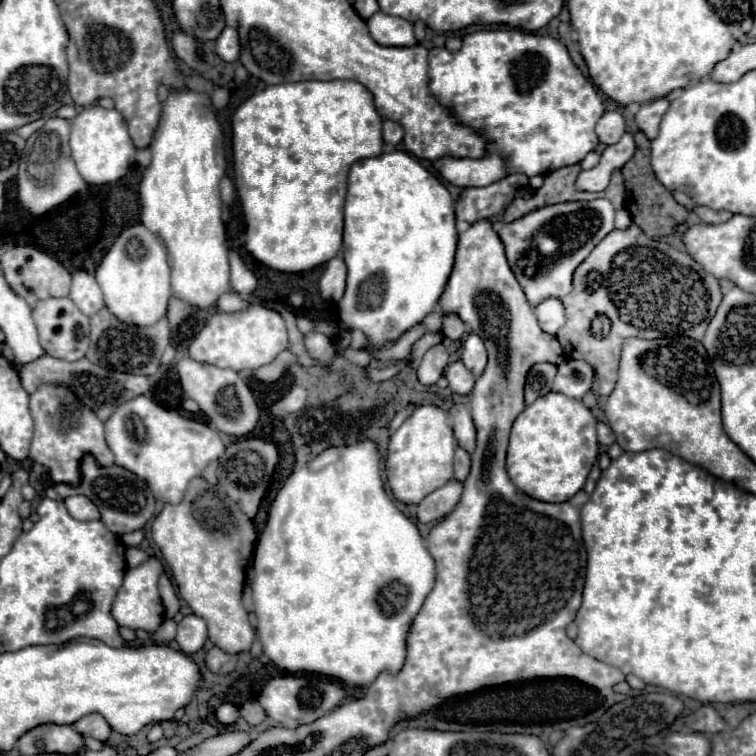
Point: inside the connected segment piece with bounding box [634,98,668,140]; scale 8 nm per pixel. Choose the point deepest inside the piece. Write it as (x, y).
(648, 117)

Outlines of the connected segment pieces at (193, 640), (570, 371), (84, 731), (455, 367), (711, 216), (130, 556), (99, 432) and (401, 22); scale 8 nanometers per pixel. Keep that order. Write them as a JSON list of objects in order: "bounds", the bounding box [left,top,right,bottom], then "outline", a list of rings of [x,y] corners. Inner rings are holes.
[{"bounds":[176,614,208,654],"outline":[[[188,614],[178,624],[176,642],[178,642],[178,646],[180,646],[180,650],[184,654],[194,654],[194,652],[202,650],[206,638],[208,638],[208,634],[206,634],[206,622],[202,618],[198,618],[194,614]]]},{"bounds":[554,360,594,398],"outline":[[[564,360],[558,366],[554,378],[554,392],[562,392],[570,398],[582,398],[594,386],[594,372],[590,364],[582,360]]]},{"bounds":[74,714,112,742],"outline":[[[90,714],[90,716],[80,718],[74,724],[74,730],[82,736],[92,736],[92,738],[102,740],[102,742],[108,742],[110,732],[112,732],[112,728],[106,724],[106,720],[100,714]]]},{"bounds":[444,360,476,396],"outline":[[[460,360],[452,362],[452,364],[446,368],[444,376],[448,378],[450,390],[452,390],[454,394],[458,394],[458,396],[470,394],[472,388],[474,388],[474,382],[476,382],[476,378],[472,376],[472,372],[466,370],[466,366],[464,366]]]},{"bounds":[694,206,732,224],"outline":[[[698,206],[694,212],[696,212],[696,214],[700,216],[700,220],[706,222],[706,224],[722,224],[722,222],[730,220],[730,216],[732,216],[732,214],[726,212],[726,210],[716,212],[716,210],[710,210],[710,208],[706,208],[706,206]]]},{"bounds":[126,548,148,568],"outline":[[[128,548],[126,550],[126,562],[128,562],[130,568],[142,564],[146,558],[148,558],[148,554],[144,550],[140,550],[140,548]]]},{"bounds":[30,384,114,486],"outline":[[[42,384],[34,394],[30,394],[30,412],[34,418],[30,458],[48,468],[52,482],[78,486],[78,480],[82,478],[78,464],[86,454],[92,454],[102,466],[114,464],[114,456],[104,440],[104,422],[100,422],[68,388]]]},{"bounds":[368,12,416,46],"outline":[[[376,12],[374,16],[368,18],[368,30],[370,30],[370,36],[382,46],[414,46],[416,44],[412,22],[398,16]]]}]

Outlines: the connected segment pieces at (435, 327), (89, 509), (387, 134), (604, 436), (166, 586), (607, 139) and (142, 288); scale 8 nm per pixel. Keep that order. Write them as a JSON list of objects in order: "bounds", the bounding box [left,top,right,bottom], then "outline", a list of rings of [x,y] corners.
[{"bounds":[422,310,442,332],"outline":[[[440,310],[430,312],[430,314],[422,320],[422,326],[426,328],[426,332],[440,332],[440,330],[442,330],[442,316],[440,316]]]},{"bounds":[64,496,96,522],"outline":[[[70,496],[64,500],[68,512],[72,518],[88,522],[88,520],[96,520],[96,506],[92,504],[90,498],[86,496]]]},{"bounds":[382,120,404,146],"outline":[[[384,120],[384,124],[382,124],[382,138],[384,138],[386,144],[396,146],[404,138],[404,128],[398,122]]]},{"bounds":[598,424,616,446],"outline":[[[598,424],[598,442],[600,442],[602,446],[612,446],[612,444],[616,442],[614,432],[610,430],[608,424]]]},{"bounds":[160,574,180,618],"outline":[[[162,574],[160,578],[160,596],[162,596],[162,604],[164,604],[164,610],[166,610],[166,618],[172,618],[178,608],[180,608],[180,602],[178,602],[178,596],[172,588],[172,582],[168,580],[166,574]]]},{"bounds":[596,112,626,146],"outline":[[[606,112],[596,124],[596,134],[598,134],[600,142],[606,146],[616,144],[624,132],[626,132],[626,122],[624,122],[622,114],[618,114],[618,112]]]},{"bounds":[96,224,172,326],"outline":[[[142,224],[126,228],[112,248],[106,252],[102,264],[96,268],[96,280],[104,294],[104,304],[122,320],[122,324],[150,326],[166,316],[166,306],[172,296],[170,268],[166,262],[166,248]]]}]

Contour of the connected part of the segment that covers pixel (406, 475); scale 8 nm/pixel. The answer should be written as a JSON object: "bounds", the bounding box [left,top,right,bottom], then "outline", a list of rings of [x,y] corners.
{"bounds":[386,406,458,504],"outline":[[[418,406],[394,432],[388,442],[386,474],[388,486],[396,500],[404,504],[420,504],[430,492],[452,480],[452,458],[458,440],[454,438],[448,412],[436,406]]]}

